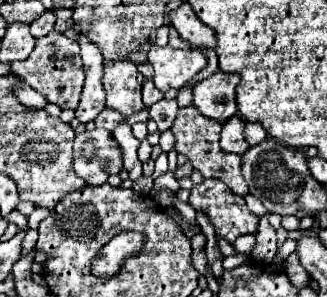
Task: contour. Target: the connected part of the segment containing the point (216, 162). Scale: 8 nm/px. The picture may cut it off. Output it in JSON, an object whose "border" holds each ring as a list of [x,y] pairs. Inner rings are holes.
{"border":[[[194,104],[186,106],[186,108],[178,108],[178,116],[172,124],[172,134],[176,138],[176,150],[180,154],[184,154],[192,166],[204,176],[204,178],[220,178],[222,182],[226,182],[226,186],[244,196],[248,192],[248,184],[244,182],[244,176],[242,176],[242,162],[240,162],[240,156],[236,154],[228,154],[224,150],[220,150],[220,144],[218,144],[218,138],[220,138],[220,122],[212,122],[212,118],[204,118]]]}

